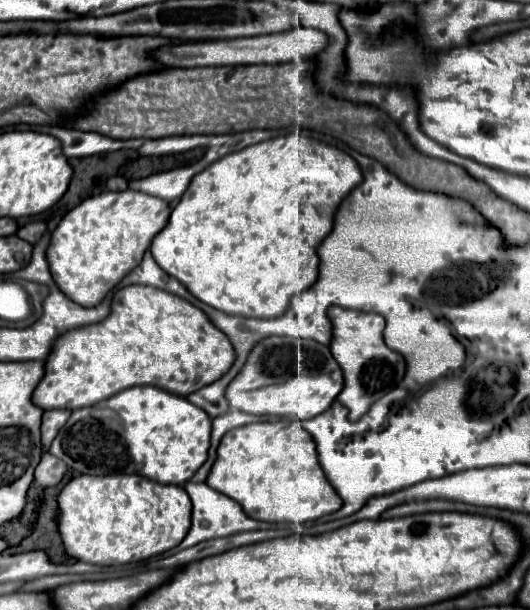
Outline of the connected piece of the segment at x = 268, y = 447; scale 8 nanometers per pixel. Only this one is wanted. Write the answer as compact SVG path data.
M296 418L256 422L230 430L218 446L218 458L206 484L236 500L250 518L264 522L302 524L342 506L318 462L314 438Z

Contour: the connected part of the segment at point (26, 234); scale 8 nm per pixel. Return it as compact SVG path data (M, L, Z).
M28 222L28 224L22 226L16 234L18 234L22 240L26 240L26 242L36 244L44 232L46 232L46 222Z

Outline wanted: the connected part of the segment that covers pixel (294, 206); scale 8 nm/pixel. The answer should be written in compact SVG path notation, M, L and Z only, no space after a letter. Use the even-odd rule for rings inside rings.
M295 130L286 134L286 136L278 136L278 138L270 138L266 142L258 142L254 146L248 146L240 152L232 152L220 160L216 160L214 164L210 164L208 168L204 168L200 174L196 174L188 186L188 190L182 194L178 206L172 210L170 222L168 226L156 234L156 238L152 240L150 252L154 256L154 260L158 262L160 268L164 268L170 276L174 276L176 280L180 280L190 292L192 296L196 296L200 302L214 306L216 310L222 310L226 314L234 314L234 316L246 316L246 318L274 318L280 316L282 312L286 312L286 304L290 304L290 298L294 294L300 294L304 290L308 290L316 278L318 278L318 244L330 234L332 230L332 222L334 222L334 212L338 208L338 204L342 202L342 198L356 188L362 182L362 170L358 166L358 162L342 152L336 146L324 144L320 140L313 139L300 130Z

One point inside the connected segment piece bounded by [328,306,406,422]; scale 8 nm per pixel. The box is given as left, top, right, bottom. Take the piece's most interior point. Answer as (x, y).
(371, 369)

